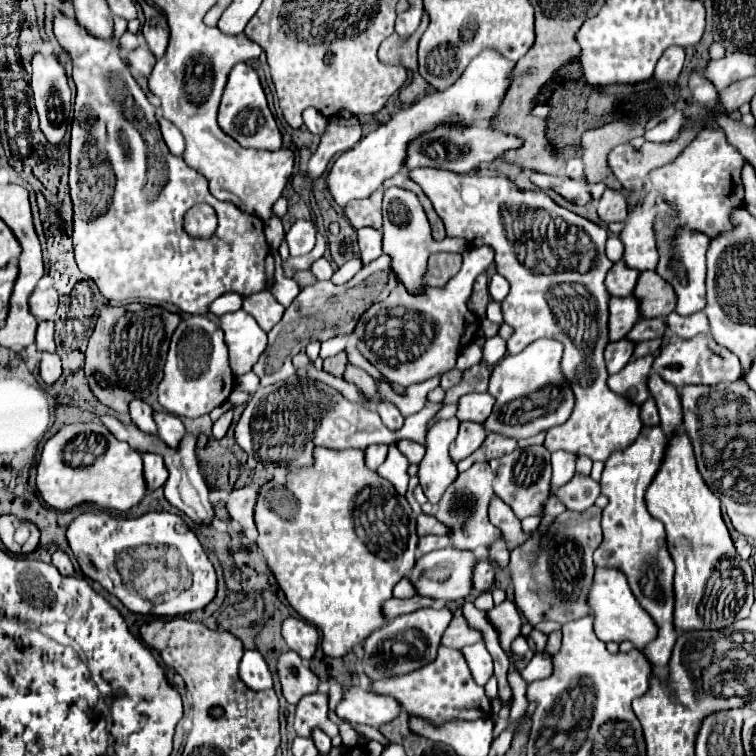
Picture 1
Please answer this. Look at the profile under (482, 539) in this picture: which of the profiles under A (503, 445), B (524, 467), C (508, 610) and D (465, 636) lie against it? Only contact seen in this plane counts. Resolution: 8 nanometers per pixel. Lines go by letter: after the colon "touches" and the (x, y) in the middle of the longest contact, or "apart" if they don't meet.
A: touches (473, 464)
B: touches (492, 478)
C: apart
D: apart

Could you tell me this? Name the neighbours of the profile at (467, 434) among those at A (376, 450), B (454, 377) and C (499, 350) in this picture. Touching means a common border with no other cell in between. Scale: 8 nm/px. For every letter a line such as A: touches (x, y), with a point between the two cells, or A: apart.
A: apart
B: apart
C: apart

